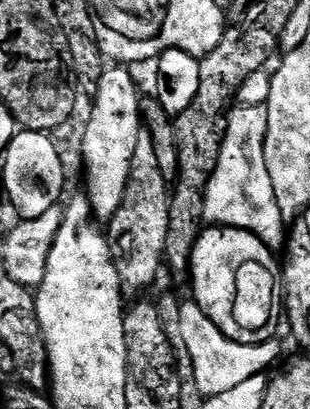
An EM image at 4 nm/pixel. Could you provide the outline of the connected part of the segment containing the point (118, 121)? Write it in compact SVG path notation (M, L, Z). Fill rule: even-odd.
M113 65L102 73L102 79L98 83L98 96L93 101L91 123L86 136L79 140L81 155L85 158L85 179L89 182L89 203L93 207L94 216L101 221L110 220L120 209L131 177L136 138L143 130L140 113L142 96L137 95L137 83L129 71L132 70Z

